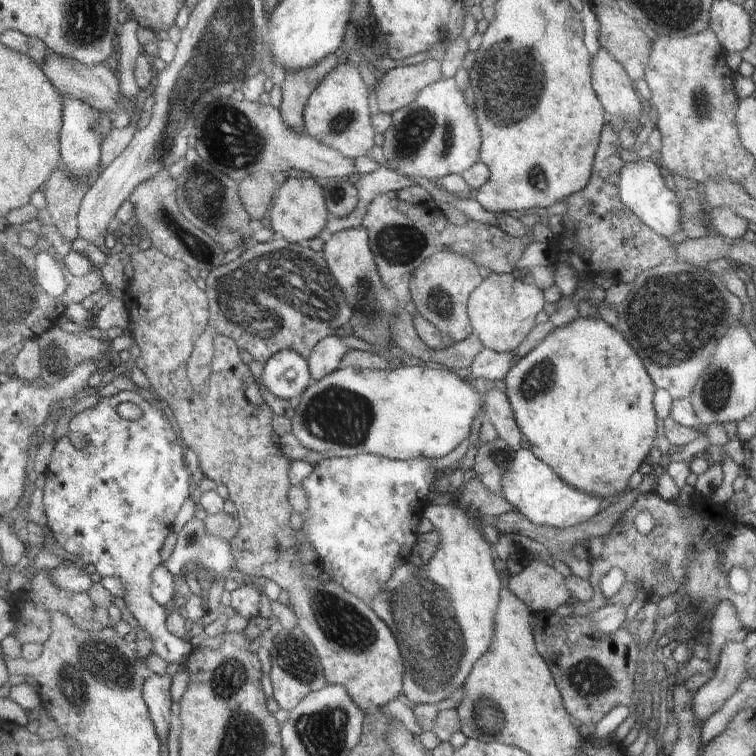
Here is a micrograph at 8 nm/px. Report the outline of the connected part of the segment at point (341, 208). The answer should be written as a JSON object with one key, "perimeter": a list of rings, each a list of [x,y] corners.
{"perimeter":[[[331,179],[324,186],[324,202],[330,218],[348,216],[358,204],[358,190],[347,179]]]}

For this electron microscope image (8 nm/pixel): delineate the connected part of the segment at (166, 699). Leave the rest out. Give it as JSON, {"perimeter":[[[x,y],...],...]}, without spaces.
{"perimeter":[[[149,674],[145,683],[145,699],[154,728],[157,729],[158,740],[166,745],[170,730],[170,708],[174,708],[174,675]]]}

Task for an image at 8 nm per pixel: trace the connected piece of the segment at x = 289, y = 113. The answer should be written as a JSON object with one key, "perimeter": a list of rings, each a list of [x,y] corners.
{"perimeter":[[[334,53],[325,56],[324,60],[320,60],[314,66],[304,68],[304,70],[290,72],[288,68],[284,68],[285,79],[280,85],[282,104],[280,104],[279,110],[282,117],[285,118],[286,124],[290,124],[298,132],[304,131],[303,112],[310,94],[339,62],[340,56]]]}

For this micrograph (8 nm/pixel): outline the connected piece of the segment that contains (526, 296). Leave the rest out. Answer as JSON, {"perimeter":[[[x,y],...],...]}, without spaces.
{"perimeter":[[[492,272],[485,279],[486,284],[482,284],[482,288],[476,287],[468,299],[467,313],[473,332],[478,335],[484,347],[499,353],[513,352],[537,324],[536,314],[543,310],[545,302],[543,292],[531,280],[519,279],[512,273],[496,274]]]}

